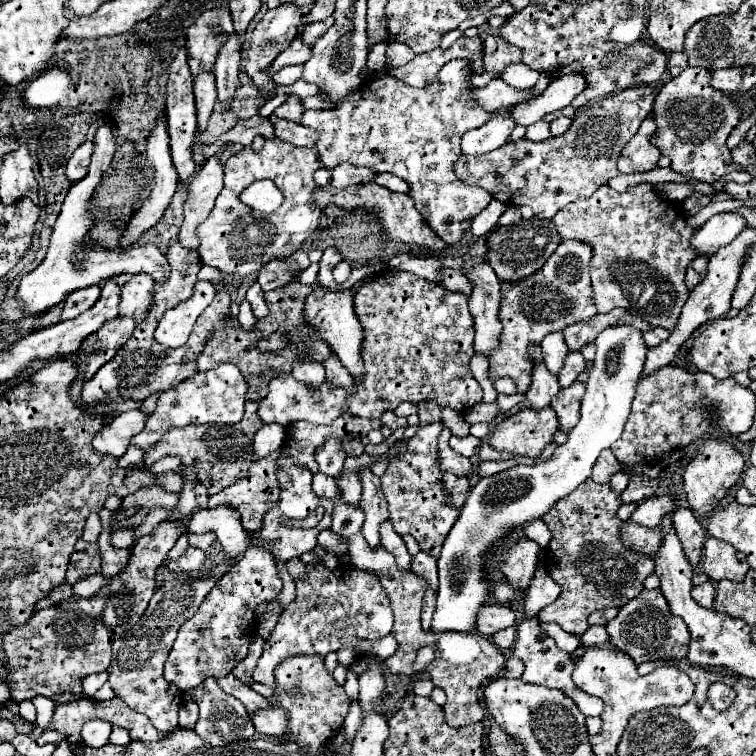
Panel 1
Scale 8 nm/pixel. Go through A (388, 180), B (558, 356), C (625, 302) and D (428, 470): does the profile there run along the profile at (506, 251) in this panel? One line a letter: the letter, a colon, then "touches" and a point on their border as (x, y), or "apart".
A: apart
B: apart
C: touches (555, 229)
D: apart

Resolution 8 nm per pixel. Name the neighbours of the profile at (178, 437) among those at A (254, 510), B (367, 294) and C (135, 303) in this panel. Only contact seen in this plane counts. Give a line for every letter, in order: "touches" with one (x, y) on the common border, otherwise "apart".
A: touches (236, 481)
B: touches (259, 414)
C: apart

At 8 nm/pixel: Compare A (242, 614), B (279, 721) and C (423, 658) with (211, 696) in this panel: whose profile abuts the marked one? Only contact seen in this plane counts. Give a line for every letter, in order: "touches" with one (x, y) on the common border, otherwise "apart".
A: touches (205, 678)
B: touches (253, 725)
C: apart

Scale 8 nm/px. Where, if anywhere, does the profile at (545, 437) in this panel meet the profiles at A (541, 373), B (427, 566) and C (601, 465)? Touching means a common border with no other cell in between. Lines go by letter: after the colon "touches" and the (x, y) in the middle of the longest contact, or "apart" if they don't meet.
A: touches (536, 409)
B: apart
C: apart

